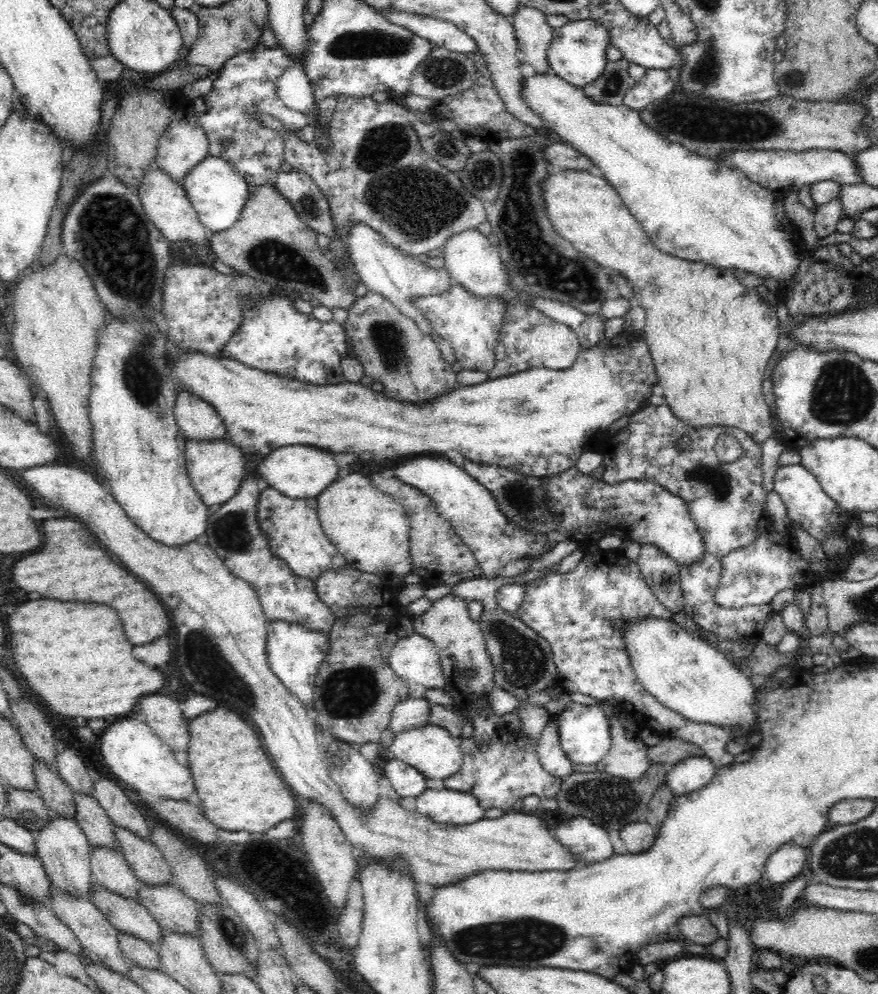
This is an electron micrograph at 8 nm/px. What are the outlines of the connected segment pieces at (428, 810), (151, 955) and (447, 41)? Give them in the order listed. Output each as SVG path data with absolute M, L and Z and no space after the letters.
M427 788L416 797L416 812L444 825L468 825L484 819L485 809L468 793Z
M118 931L118 942L120 950L127 960L136 967L146 970L160 970L160 953L156 943L146 942L131 934L124 934Z
M380 9L379 13L390 22L427 38L434 46L465 55L468 52L478 52L476 41L452 22L394 9Z

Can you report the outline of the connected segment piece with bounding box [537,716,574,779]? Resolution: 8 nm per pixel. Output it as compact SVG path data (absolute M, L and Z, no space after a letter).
M554 716L540 733L537 752L542 768L548 774L563 779L568 774L574 773L574 766L572 766L572 762L562 751L557 729L558 716Z

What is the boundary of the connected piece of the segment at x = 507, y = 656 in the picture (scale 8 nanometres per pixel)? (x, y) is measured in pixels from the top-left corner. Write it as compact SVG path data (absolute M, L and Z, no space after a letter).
M579 543L572 554L568 554L554 567L536 570L536 572L534 570L532 572L527 571L522 576L512 576L512 578L510 576L508 578L499 576L498 578L488 579L480 576L472 580L460 581L452 586L452 594L458 595L467 601L479 600L484 605L484 612L479 621L481 622L485 645L493 666L495 686L514 695L518 701L526 701L529 696L552 687L556 680L556 665L549 642L536 634L519 618L499 608L495 597L497 588L514 583L524 585L550 573L564 574L571 572L580 563L584 552L586 552L586 548L583 548Z

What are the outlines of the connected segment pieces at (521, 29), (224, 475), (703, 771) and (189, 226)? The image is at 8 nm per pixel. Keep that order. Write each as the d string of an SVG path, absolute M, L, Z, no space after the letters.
M520 5L512 16L518 53L524 64L537 74L551 72L547 52L554 28L547 23L547 15L535 8Z
M188 440L185 442L185 459L189 481L200 495L203 503L208 506L216 506L228 502L245 480L248 472L246 462L249 459L240 448L227 440Z
M706 756L691 757L673 765L672 770L665 776L664 785L672 791L673 796L682 796L682 794L688 794L702 788L702 786L706 786L714 778L716 770L717 766Z
M152 165L146 170L142 186L136 190L141 199L145 214L151 224L160 231L168 242L192 242L200 252L208 252L208 234L210 232L199 222L198 214L188 201L183 184L172 180L165 172Z

